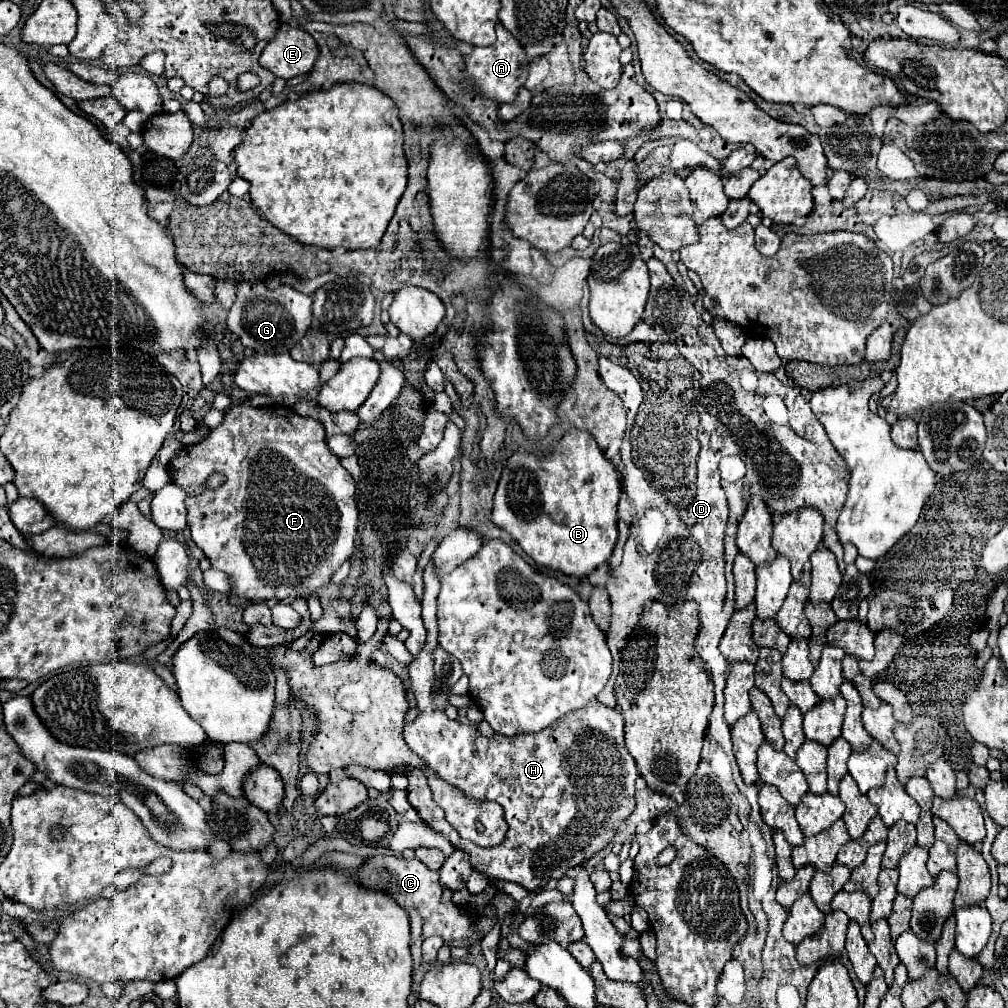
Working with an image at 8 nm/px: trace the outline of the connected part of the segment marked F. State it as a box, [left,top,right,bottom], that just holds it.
[168,401,358,601]

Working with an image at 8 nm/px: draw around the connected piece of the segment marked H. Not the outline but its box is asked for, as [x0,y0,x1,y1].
[404,561,638,893]

